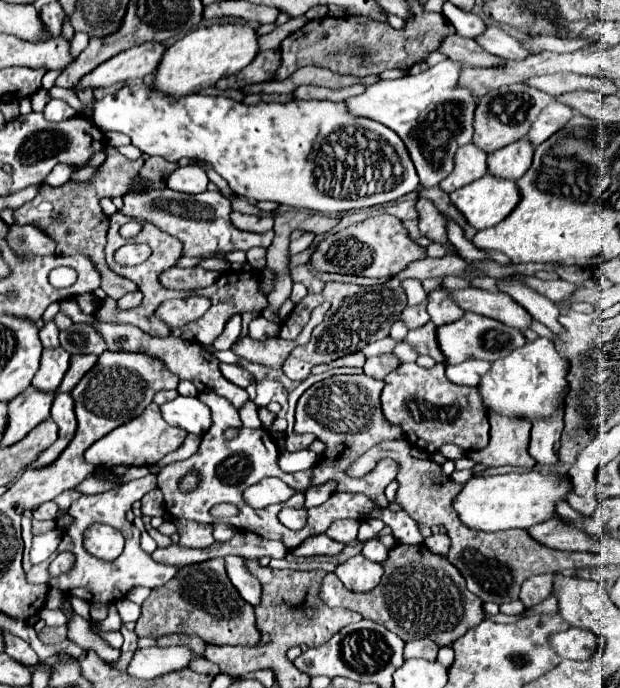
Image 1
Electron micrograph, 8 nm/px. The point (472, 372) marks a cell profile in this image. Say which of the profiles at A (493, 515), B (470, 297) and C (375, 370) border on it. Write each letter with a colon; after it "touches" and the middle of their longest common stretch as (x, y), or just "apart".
A: apart
B: apart
C: apart

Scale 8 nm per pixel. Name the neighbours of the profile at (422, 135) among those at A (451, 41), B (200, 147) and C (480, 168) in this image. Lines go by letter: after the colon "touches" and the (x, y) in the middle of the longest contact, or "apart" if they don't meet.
A: touches (456, 61)
B: touches (394, 133)
C: touches (453, 162)

